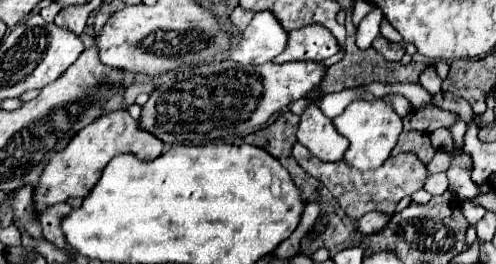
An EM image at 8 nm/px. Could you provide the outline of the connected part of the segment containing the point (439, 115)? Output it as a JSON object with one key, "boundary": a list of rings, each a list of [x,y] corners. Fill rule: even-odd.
{"boundary":[[[426,107],[426,109],[416,109],[404,117],[404,131],[416,129],[422,133],[432,133],[438,127],[450,127],[454,121],[454,113],[442,111],[438,107]]]}

